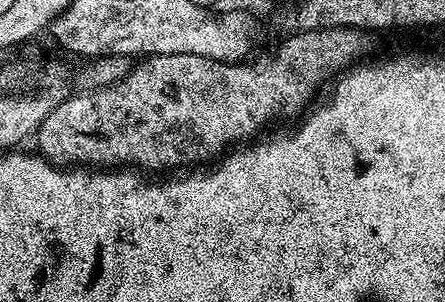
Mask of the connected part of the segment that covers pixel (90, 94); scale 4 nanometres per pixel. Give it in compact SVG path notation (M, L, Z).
M338 26L333 30L302 30L287 35L283 39L284 43L281 46L274 47L268 56L256 58L253 62L250 62L251 60L219 62L218 60L208 59L206 56L154 54L137 61L136 63L140 63L137 66L135 63L129 69L128 75L114 84L100 86L96 90L85 89L83 92L80 92L84 94L76 94L73 98L72 95L65 97L64 102L58 104L58 108L54 108L54 112L50 112L50 116L46 116L46 120L42 120L39 130L34 135L34 142L40 145L38 150L43 157L47 158L50 162L56 163L57 166L65 168L139 168L141 171L164 170L167 166L184 166L180 168L188 168L191 167L188 166L191 162L204 162L207 158L214 157L213 159L215 159L217 156L223 155L229 148L243 143L240 142L243 138L248 138L247 140L255 139L259 135L256 133L275 114L297 113L296 115L299 115L309 105L308 98L315 96L316 89L324 81L327 83L333 76L339 75L353 64L359 63L365 57L365 55L363 56L364 38L366 38L365 31L354 30L347 26Z

